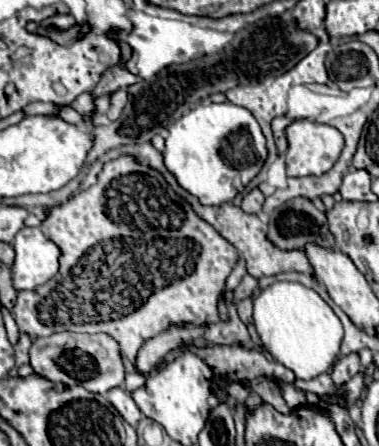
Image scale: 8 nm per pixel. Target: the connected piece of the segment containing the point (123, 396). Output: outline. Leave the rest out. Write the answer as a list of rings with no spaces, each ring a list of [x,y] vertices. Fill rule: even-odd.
[[[111,388],[107,392],[107,400],[117,408],[117,412],[131,424],[137,426],[137,422],[141,420],[141,410],[137,408],[137,404],[133,402],[133,398],[123,390],[123,388]]]

